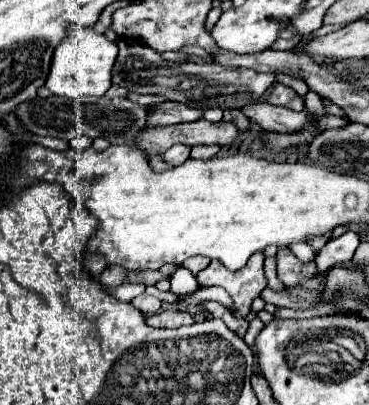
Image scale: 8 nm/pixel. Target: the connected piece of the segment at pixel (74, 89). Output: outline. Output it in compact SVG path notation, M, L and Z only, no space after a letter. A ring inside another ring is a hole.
M71 29L69 37L55 49L53 65L47 77L47 89L61 97L103 97L105 91L111 87L113 65L117 57L117 45L111 43L107 37L95 33L93 29Z

